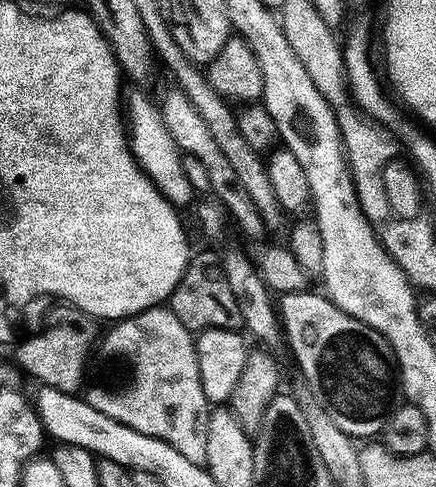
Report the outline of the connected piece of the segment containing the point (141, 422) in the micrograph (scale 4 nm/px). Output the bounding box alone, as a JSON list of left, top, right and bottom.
[86,307,210,466]

